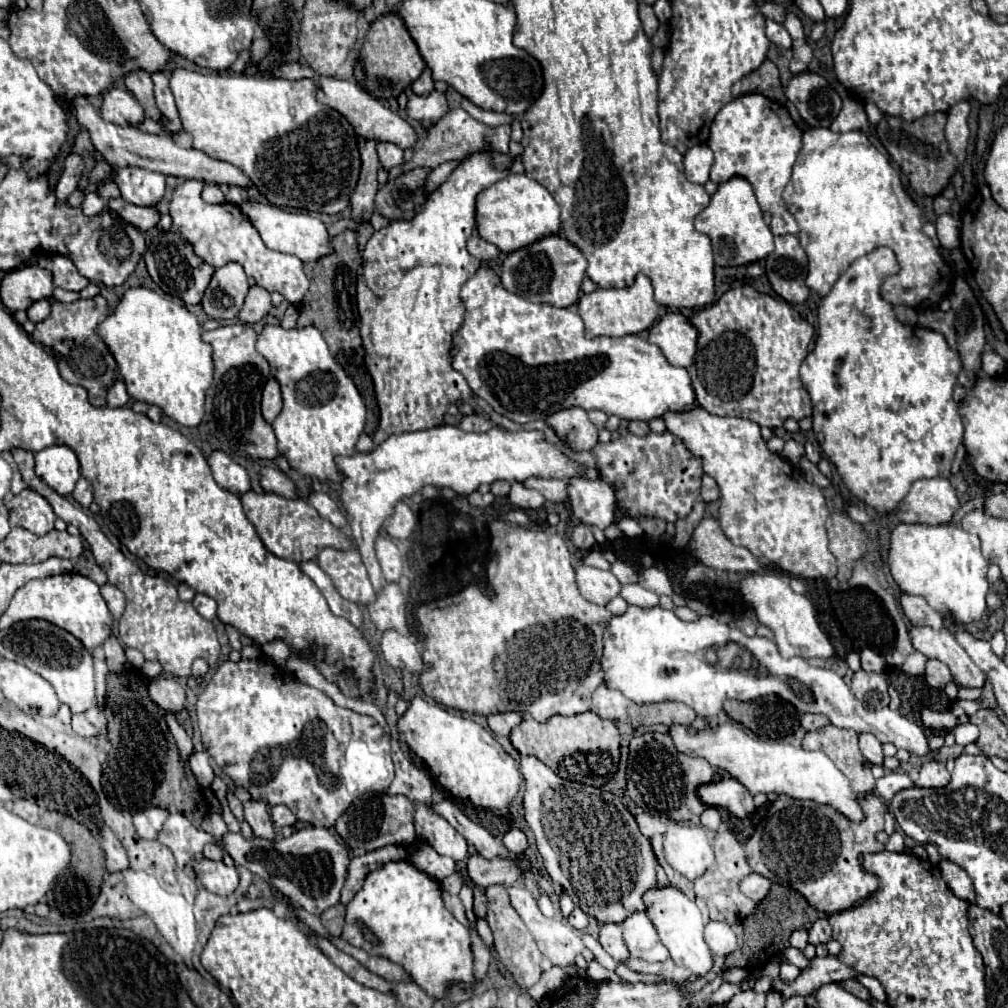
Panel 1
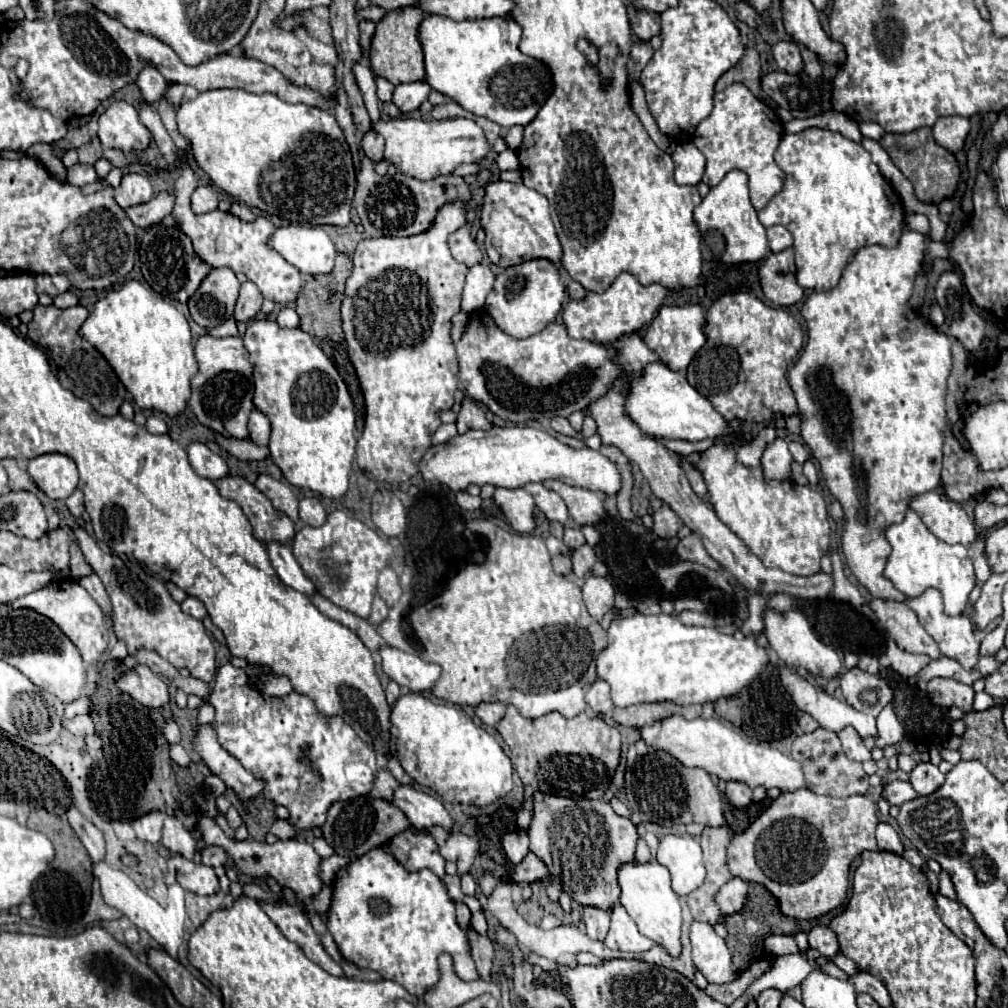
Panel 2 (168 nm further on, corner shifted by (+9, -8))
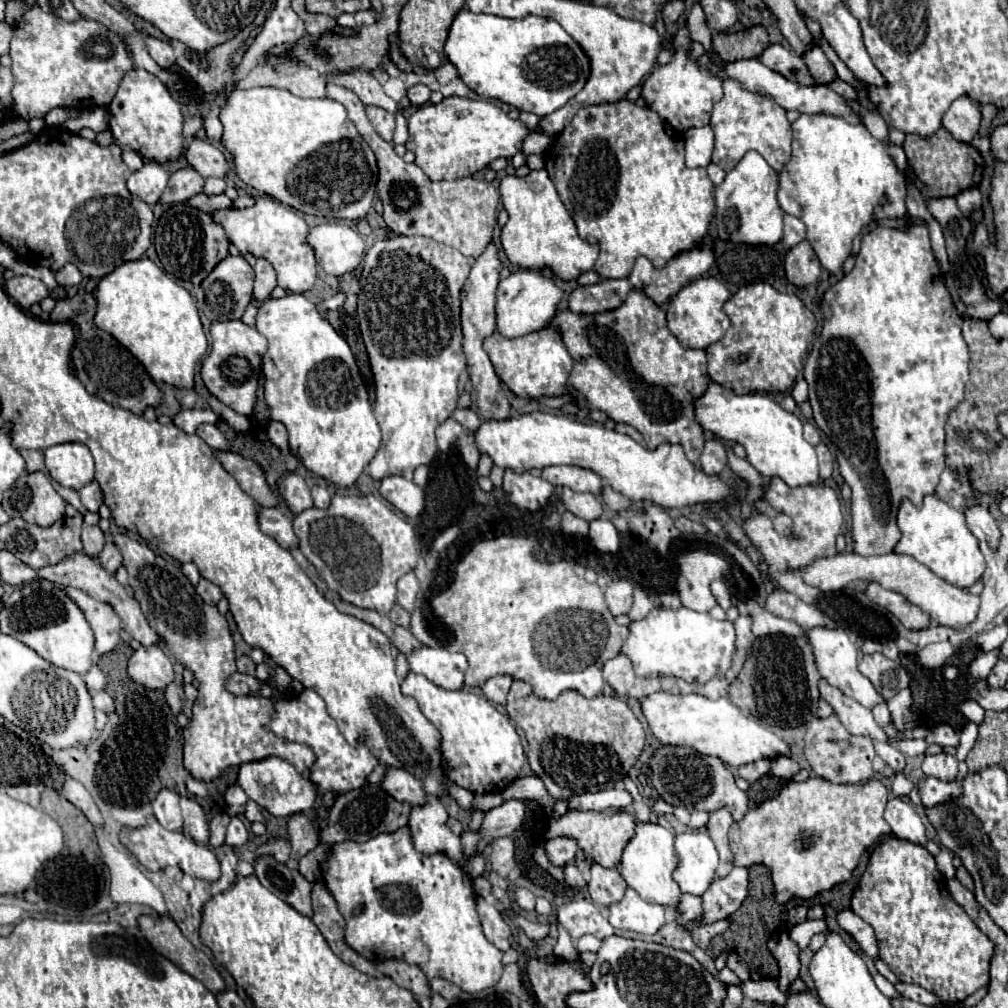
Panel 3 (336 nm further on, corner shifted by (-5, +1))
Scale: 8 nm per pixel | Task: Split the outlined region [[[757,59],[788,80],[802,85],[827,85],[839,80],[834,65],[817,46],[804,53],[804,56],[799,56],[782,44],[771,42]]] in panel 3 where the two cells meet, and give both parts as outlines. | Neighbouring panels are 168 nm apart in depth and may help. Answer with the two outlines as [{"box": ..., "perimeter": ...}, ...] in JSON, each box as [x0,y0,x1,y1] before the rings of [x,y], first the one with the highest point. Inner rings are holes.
[{"box":[757,42,815,85],"perimeter":[[[771,42],[757,59],[766,67],[787,77],[788,80],[800,82],[802,85],[815,84],[808,73],[803,56],[796,55],[780,43]]]},{"box":[803,47,839,85],"perimeter":[[[812,47],[807,53],[804,53],[803,58],[806,62],[808,73],[812,76],[815,84],[827,85],[839,80],[834,65],[826,58],[820,47]]]}]

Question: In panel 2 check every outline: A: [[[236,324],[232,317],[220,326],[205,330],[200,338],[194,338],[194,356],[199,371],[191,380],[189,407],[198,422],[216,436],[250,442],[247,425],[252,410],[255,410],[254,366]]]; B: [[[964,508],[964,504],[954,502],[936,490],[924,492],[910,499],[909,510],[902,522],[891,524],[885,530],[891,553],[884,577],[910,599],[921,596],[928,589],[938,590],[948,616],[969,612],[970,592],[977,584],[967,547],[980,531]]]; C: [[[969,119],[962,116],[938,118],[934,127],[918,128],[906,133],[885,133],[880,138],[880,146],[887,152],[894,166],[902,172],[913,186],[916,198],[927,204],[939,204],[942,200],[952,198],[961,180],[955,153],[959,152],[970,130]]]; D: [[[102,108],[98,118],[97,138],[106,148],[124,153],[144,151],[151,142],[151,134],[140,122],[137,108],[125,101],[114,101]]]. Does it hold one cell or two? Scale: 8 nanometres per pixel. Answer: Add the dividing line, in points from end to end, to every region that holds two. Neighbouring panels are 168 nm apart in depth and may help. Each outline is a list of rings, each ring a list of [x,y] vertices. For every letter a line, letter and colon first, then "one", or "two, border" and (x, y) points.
A: two, border (204, 331), (215, 337), (238, 335)
B: two, border (909, 510), (912, 509), (921, 521), (943, 541), (947, 543), (962, 543), (966, 547)
C: two, border (932, 127), (933, 139), (943, 148), (954, 153)
D: one

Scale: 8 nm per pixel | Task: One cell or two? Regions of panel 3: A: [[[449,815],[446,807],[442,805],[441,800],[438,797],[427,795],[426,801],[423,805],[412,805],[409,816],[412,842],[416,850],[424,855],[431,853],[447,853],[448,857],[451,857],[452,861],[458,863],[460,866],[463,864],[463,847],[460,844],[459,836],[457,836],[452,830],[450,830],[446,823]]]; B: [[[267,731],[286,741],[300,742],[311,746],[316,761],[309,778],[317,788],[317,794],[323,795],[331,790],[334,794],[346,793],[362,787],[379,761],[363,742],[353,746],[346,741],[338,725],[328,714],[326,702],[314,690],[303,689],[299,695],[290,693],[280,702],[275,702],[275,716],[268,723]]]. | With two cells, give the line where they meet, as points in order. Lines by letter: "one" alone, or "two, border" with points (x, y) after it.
A: one
B: one

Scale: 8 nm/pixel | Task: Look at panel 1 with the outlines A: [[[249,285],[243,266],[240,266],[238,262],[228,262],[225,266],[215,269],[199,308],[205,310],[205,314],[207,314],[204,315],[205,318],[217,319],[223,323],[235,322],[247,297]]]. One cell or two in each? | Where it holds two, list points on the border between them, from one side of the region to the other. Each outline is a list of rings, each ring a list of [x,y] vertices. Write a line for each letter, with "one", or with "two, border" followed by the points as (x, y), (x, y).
A: one

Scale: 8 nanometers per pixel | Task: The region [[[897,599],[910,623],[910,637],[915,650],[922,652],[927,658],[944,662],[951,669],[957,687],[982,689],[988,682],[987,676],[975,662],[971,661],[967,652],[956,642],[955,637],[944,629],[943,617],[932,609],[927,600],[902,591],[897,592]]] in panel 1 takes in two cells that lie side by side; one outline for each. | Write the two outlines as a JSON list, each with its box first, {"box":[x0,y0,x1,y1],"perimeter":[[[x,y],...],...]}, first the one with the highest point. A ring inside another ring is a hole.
[{"box":[897,592,944,629],"perimeter":[[[897,592],[897,599],[910,625],[931,626],[931,629],[944,629],[943,617],[927,603],[925,598]]]},{"box":[910,625,987,689],"perimeter":[[[910,625],[910,637],[916,651],[922,652],[927,658],[944,662],[951,669],[954,683],[957,687],[982,689],[987,680],[985,673],[979,669],[975,662],[971,661],[967,652],[956,642],[955,637],[947,629],[931,629],[931,626]]]}]

